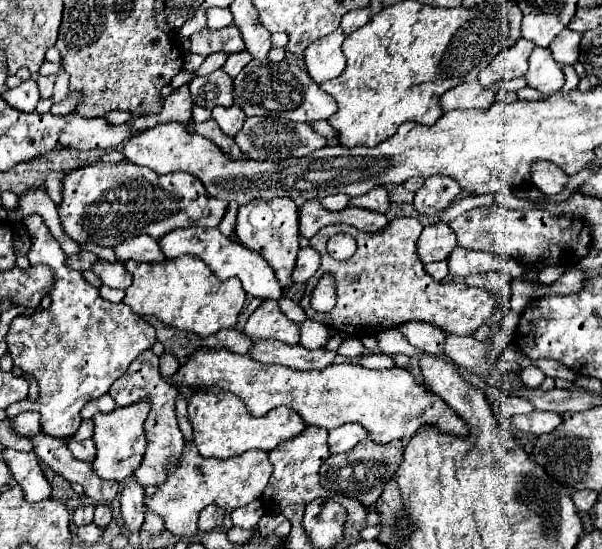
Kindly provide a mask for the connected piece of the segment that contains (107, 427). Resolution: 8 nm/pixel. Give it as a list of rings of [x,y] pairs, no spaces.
[[[146,400],[126,406],[126,408],[116,408],[110,414],[96,414],[94,420],[94,444],[96,444],[96,458],[92,462],[92,470],[104,478],[104,480],[114,480],[114,482],[124,482],[134,474],[134,470],[140,466],[146,450],[146,432],[144,432],[144,420],[148,416],[150,404]]]

